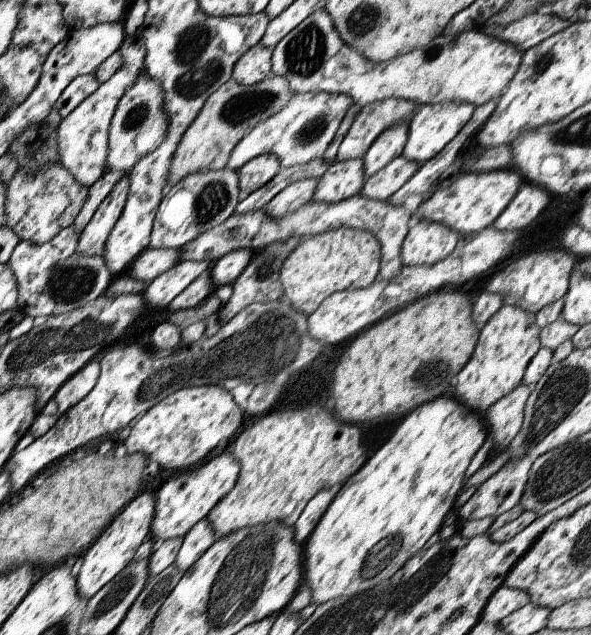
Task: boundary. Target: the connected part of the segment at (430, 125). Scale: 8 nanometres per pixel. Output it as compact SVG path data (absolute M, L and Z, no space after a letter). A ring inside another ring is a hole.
M454 101L420 106L410 121L408 140L402 154L408 160L413 160L421 165L429 161L463 129L463 126L471 119L476 107L467 102Z

